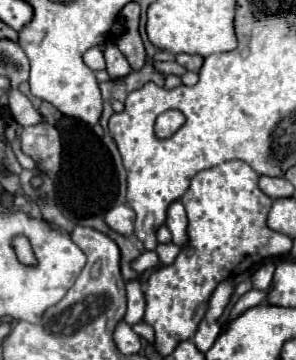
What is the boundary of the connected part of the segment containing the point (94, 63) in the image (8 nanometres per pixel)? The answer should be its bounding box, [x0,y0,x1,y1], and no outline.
[83,47,105,71]

